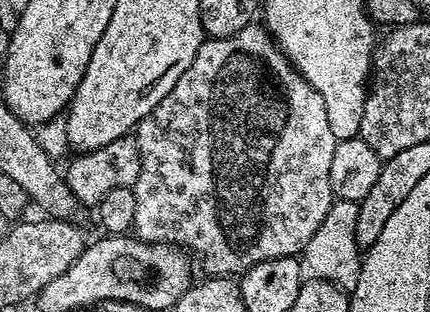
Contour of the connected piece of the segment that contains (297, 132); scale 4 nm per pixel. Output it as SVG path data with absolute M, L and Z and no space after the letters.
M252 22L244 30L234 36L220 36L203 39L196 58L192 58L192 66L176 78L176 86L168 90L168 94L149 114L138 123L136 139L140 154L140 174L132 185L136 198L135 220L132 232L139 240L148 244L169 244L179 250L198 255L207 277L229 276L241 277L256 262L268 262L272 258L298 256L312 242L312 234L320 230L320 222L334 205L336 193L330 181L332 170L332 154L336 150L339 137L332 134L332 126L328 126L328 110L324 110L324 98L314 89L313 84L299 69L290 63L290 59L282 53L282 49L274 43L274 37L265 27Z

